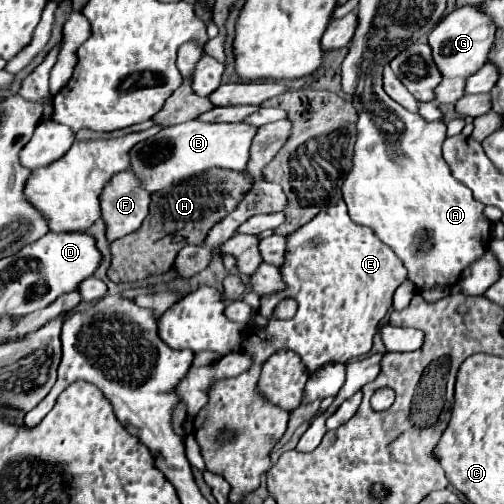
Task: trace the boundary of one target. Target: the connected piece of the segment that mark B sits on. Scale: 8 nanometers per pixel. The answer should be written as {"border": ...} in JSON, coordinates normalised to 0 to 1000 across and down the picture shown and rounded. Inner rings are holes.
{"border":[[[377,238],[349,250],[329,250],[310,270],[266,290],[258,337],[282,353],[282,369],[298,381],[341,369],[345,361],[365,361],[369,353],[401,345],[413,333],[456,333],[480,341],[492,329],[496,286],[508,262],[512,254],[488,242]]]}

